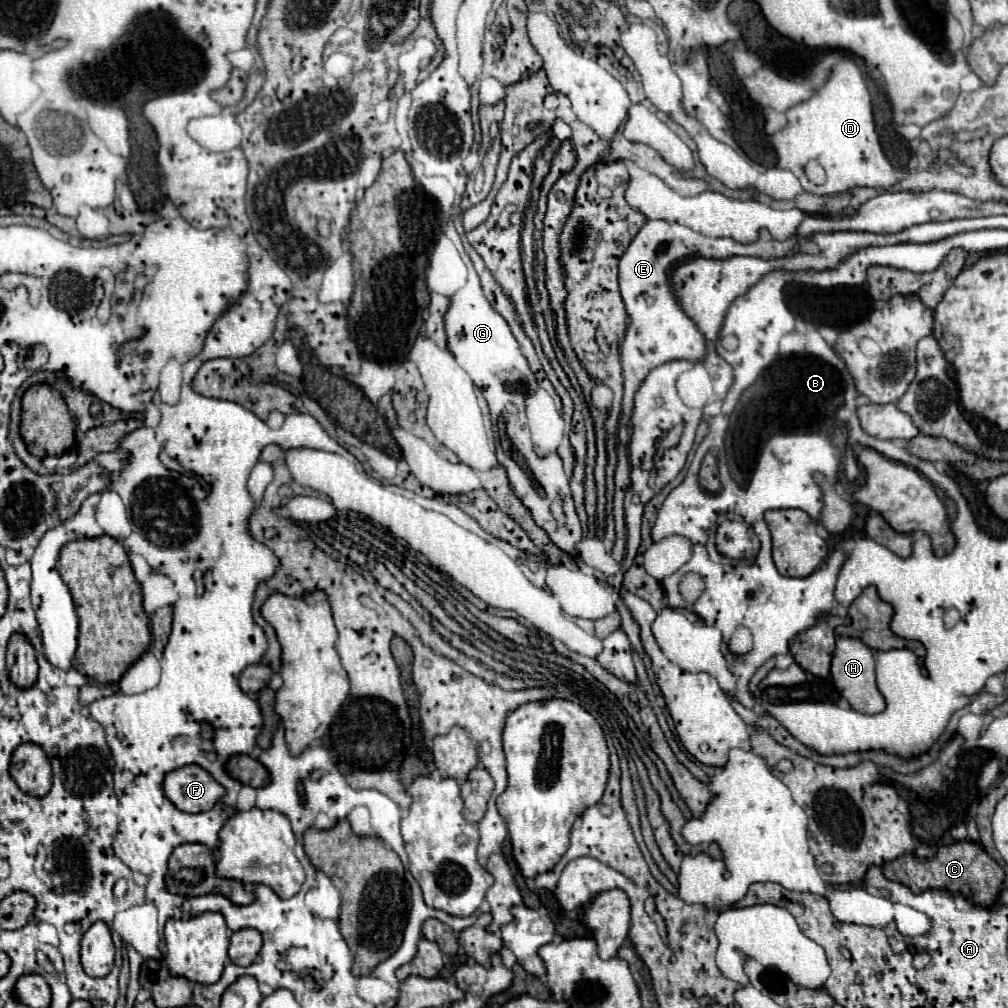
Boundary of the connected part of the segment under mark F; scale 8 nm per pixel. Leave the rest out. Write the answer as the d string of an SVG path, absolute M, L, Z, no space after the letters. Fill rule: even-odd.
M186 765L166 775L164 793L180 811L200 813L212 809L226 789L200 765Z

